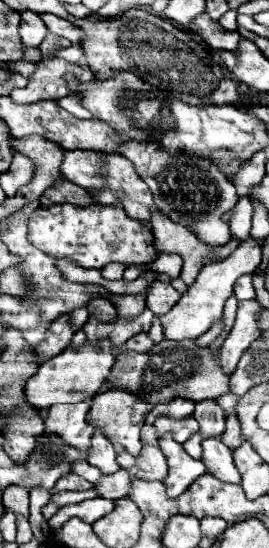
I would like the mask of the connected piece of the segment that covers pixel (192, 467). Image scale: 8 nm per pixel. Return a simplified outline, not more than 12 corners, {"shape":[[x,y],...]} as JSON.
{"shape":[[172,433],[158,439],[168,459],[168,497],[182,495],[204,463],[192,459]]}

